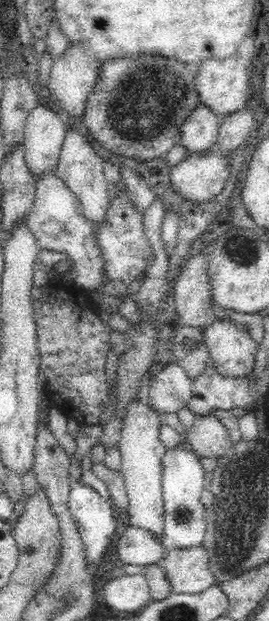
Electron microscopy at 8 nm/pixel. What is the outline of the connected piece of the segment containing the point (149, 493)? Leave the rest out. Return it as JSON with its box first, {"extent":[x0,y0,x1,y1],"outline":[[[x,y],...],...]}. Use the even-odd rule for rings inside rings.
{"extent":[118,401,167,542],"outline":[[[139,401],[130,403],[124,415],[118,447],[122,453],[121,473],[125,480],[129,503],[125,523],[152,531],[160,538],[160,542],[165,542],[163,538],[165,512],[162,500],[162,457],[167,447],[158,438],[158,429],[161,424],[152,408],[147,408]]]}

